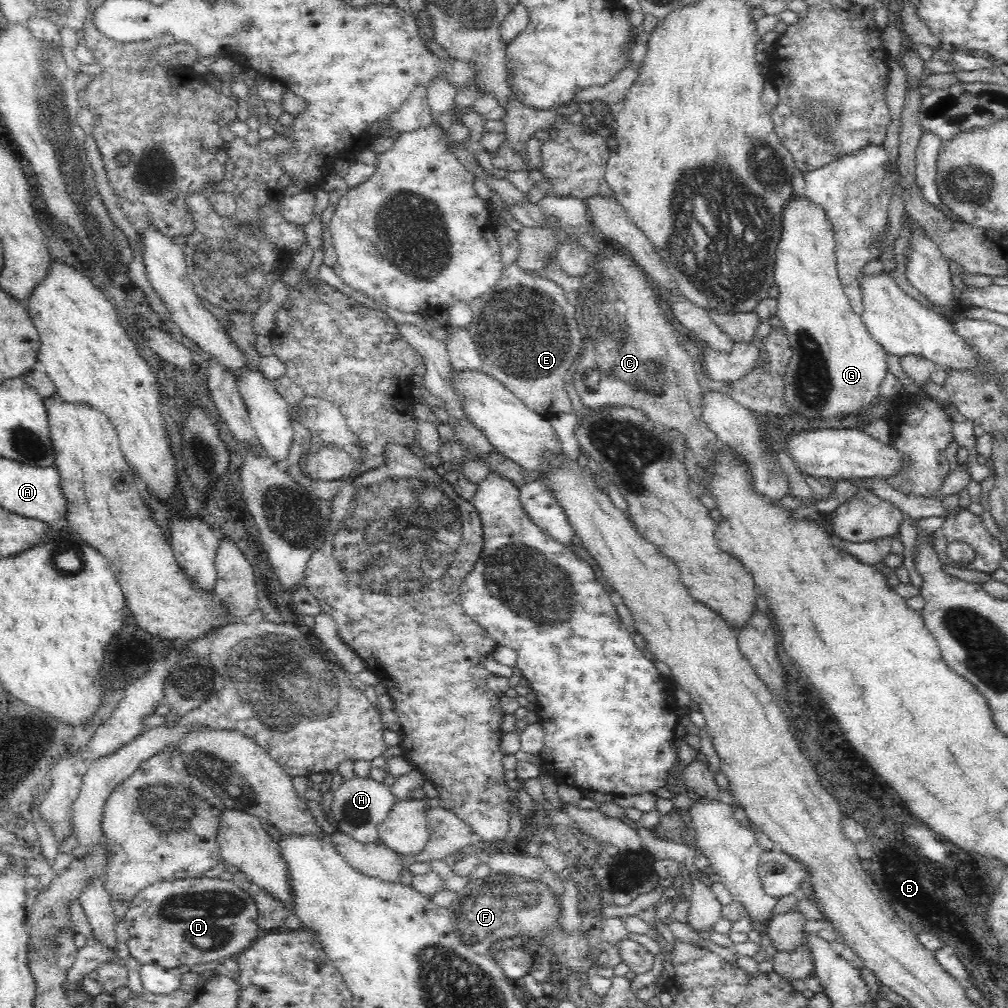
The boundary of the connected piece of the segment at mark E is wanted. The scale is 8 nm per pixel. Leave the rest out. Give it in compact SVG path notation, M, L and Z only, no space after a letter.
M512 264L504 268L500 282L486 296L470 304L473 320L468 332L482 359L482 371L498 379L529 410L548 418L573 410L564 389L564 376L568 368L573 368L574 358L578 356L583 340L577 325L576 307L568 303L565 295L563 289L553 281L525 274L517 264Z

